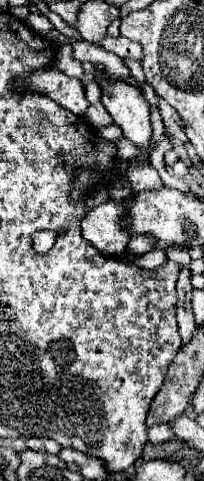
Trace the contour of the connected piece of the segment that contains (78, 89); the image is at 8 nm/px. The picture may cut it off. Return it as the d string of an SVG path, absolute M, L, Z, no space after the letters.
M57 67L31 75L31 87L45 91L45 95L51 95L55 103L67 107L75 115L85 115L89 107L89 101L85 99L85 85L77 77L67 77Z

